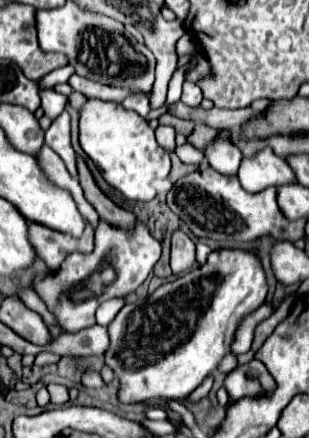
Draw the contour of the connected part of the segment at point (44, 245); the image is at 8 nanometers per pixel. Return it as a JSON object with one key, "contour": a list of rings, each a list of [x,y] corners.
{"contour":[[[32,224],[32,244],[36,246],[36,254],[52,268],[60,270],[62,262],[72,252],[84,252],[90,254],[94,250],[94,230],[88,224],[88,230],[84,230],[84,238],[68,238],[68,234],[56,234],[56,230],[48,230],[46,226]]]}

